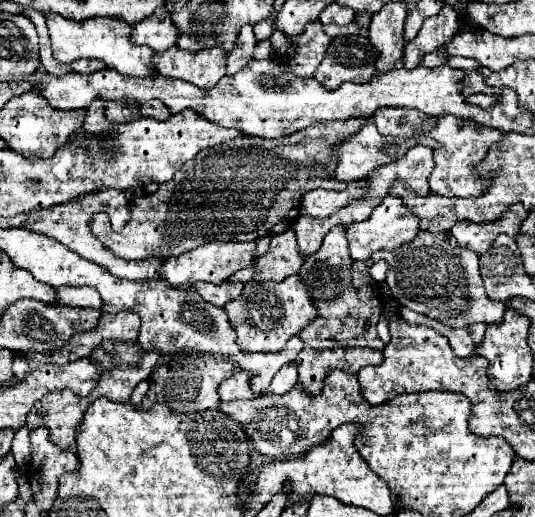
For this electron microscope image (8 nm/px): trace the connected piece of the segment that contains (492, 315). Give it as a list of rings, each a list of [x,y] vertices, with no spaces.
[[[420,232],[416,236],[416,240],[400,246],[400,250],[396,252],[376,252],[372,256],[374,262],[378,260],[386,260],[388,262],[388,274],[386,274],[386,284],[392,292],[392,296],[398,300],[398,304],[426,314],[442,324],[448,324],[452,328],[466,328],[468,324],[500,324],[500,320],[504,320],[504,312],[506,312],[506,302],[494,302],[486,296],[484,292],[484,284],[482,284],[482,276],[478,272],[478,254],[476,252],[468,252],[464,248],[460,248],[456,244],[456,240],[452,238],[452,234],[448,232],[440,232],[440,234],[432,234],[432,232]]]

